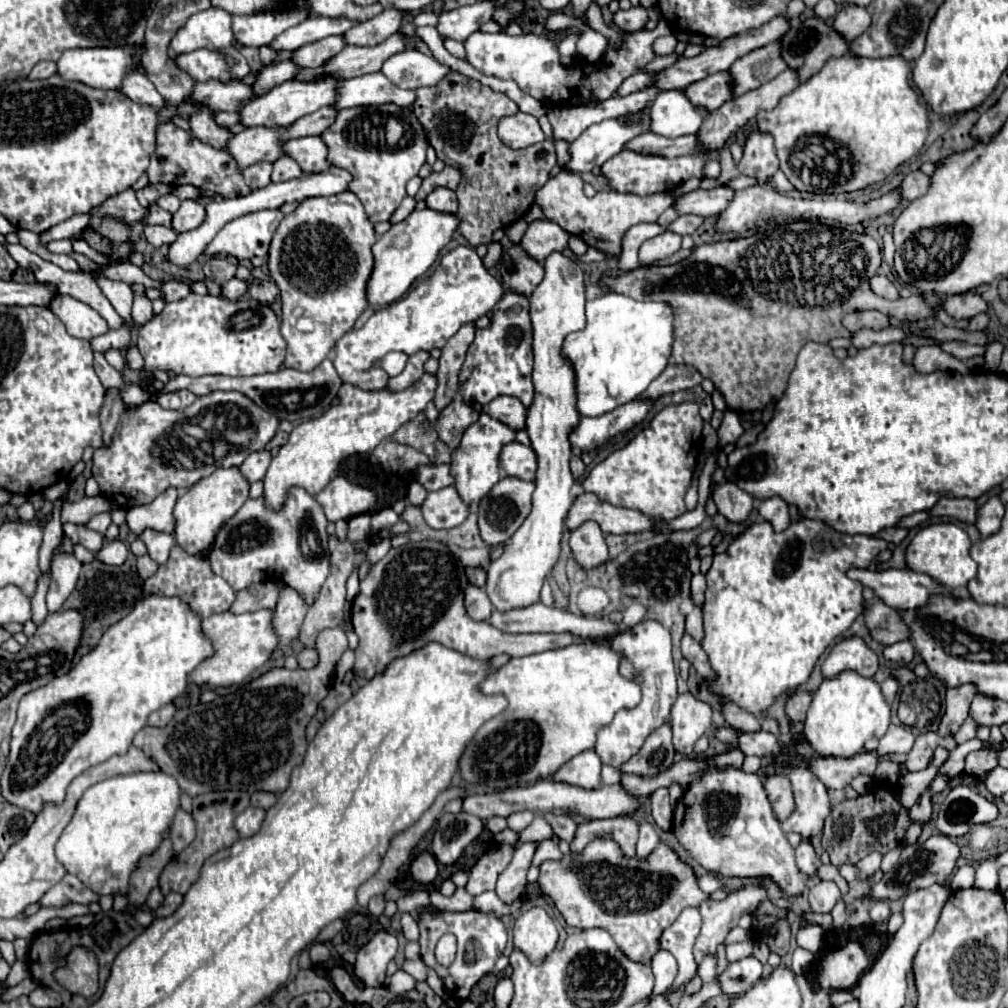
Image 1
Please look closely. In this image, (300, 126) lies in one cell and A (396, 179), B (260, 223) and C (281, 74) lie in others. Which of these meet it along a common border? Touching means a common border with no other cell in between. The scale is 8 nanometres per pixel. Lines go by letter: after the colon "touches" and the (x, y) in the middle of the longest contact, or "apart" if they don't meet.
A: touches (331, 123)
B: apart
C: apart

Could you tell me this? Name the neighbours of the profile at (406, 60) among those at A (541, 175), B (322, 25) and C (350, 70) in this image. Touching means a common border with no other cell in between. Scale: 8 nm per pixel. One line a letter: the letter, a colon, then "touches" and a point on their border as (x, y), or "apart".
A: touches (435, 83)
B: apart
C: touches (391, 55)

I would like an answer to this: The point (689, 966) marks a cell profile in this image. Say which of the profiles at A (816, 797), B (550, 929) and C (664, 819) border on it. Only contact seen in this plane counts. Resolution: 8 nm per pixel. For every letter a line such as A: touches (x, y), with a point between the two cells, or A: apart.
A: apart
B: apart
C: apart

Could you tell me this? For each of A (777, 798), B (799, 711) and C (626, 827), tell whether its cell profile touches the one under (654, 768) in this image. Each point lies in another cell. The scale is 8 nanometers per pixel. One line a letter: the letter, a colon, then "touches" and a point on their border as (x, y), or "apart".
A: apart
B: apart
C: apart

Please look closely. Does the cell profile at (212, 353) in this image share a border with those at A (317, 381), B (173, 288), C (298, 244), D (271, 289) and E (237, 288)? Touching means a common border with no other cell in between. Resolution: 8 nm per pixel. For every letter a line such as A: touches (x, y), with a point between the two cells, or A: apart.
A: touches (228, 374)
B: touches (179, 299)
C: touches (284, 341)
D: touches (257, 301)
E: touches (231, 299)

